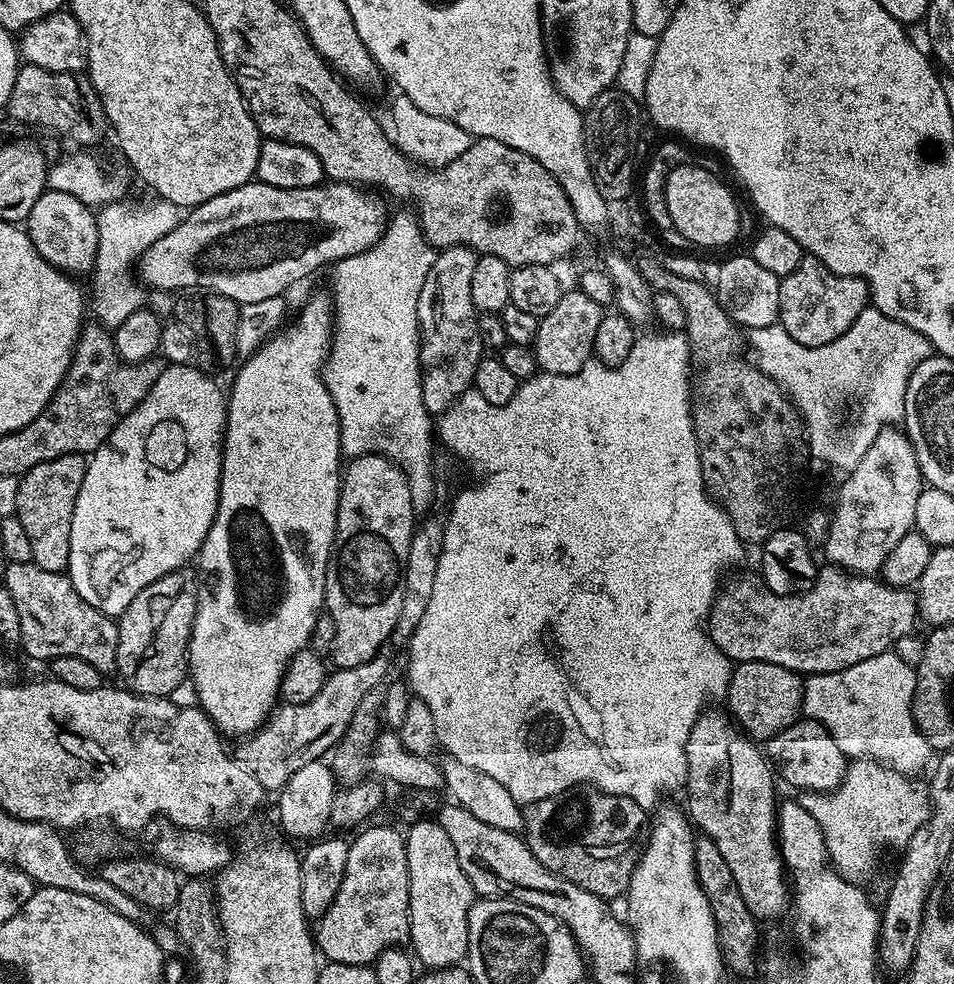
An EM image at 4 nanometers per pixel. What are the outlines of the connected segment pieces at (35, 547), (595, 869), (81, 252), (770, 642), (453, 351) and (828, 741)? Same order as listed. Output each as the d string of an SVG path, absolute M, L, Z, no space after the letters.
M64 454L62 458L50 458L50 462L38 462L20 477L16 515L30 538L32 563L42 570L64 572L70 558L70 522L74 506L78 502L78 490L82 490L82 478L86 478L88 460L80 454Z
M573 790L527 805L524 812L523 835L528 841L528 848L555 876L574 882L582 890L600 897L605 902L612 902L615 896L623 897L630 886L630 878L636 869L636 861L642 851L641 845L632 844L640 831L643 833L645 809L625 796L615 796L595 790Z
M45 190L34 202L26 221L26 231L30 242L46 262L50 262L62 272L80 278L83 272L91 273L98 251L97 213L84 201L74 198L74 194Z
M835 566L821 567L816 581L798 596L779 596L778 594L774 594L768 588L763 587L759 579L736 580L728 589L726 588L727 587L725 587L723 591L717 595L716 599L712 601L712 607L708 609L706 627L708 629L708 637L711 638L711 640L723 650L724 655L733 662L742 664L754 662L755 660L758 662L774 662L778 666L786 666L790 670L794 670L801 674L837 672L843 668L854 666L866 658L874 658L878 653L891 649L898 638L902 638L903 636L907 636L917 631L916 624L918 625L918 613L916 611L916 598L909 589L894 588L885 584L883 579L873 578L871 575L858 576L849 574Z
M461 244L439 249L418 294L424 404L432 414L443 413L453 400L472 388L474 370L478 370L478 362L486 352L478 334L478 311L471 293L477 257L475 250Z
M807 718L797 719L796 723L767 741L766 756L779 779L784 779L792 788L800 788L801 793L832 791L843 782L850 763L832 735L817 720Z

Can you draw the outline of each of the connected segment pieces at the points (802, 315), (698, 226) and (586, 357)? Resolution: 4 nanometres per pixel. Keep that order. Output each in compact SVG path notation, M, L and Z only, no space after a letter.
M805 254L798 266L794 266L794 270L781 279L778 323L786 330L786 334L790 334L790 338L794 338L794 342L807 348L817 348L834 342L843 332L850 330L858 314L862 314L869 304L865 280L858 276L834 274L834 270L827 268L818 258Z
M681 162L670 169L666 178L666 206L670 210L671 227L700 248L720 248L740 232L740 208L732 192L708 168Z
M578 290L565 291L564 296L558 298L558 306L554 306L550 314L540 317L534 345L537 369L541 373L549 372L555 376L569 376L580 372L582 366L593 359L594 333L597 332L604 313L602 305L586 298L586 294Z

